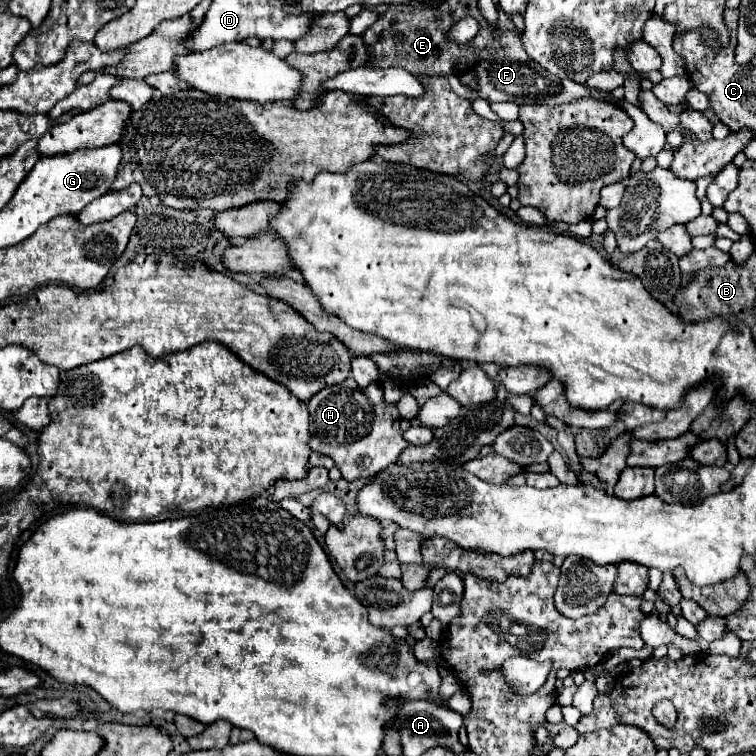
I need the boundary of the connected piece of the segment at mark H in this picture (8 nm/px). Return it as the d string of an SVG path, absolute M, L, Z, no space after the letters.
M348 377L338 385L324 387L308 401L310 449L334 459L346 481L368 479L386 469L410 445L400 431L400 413L382 399L382 387L370 383L366 389Z

